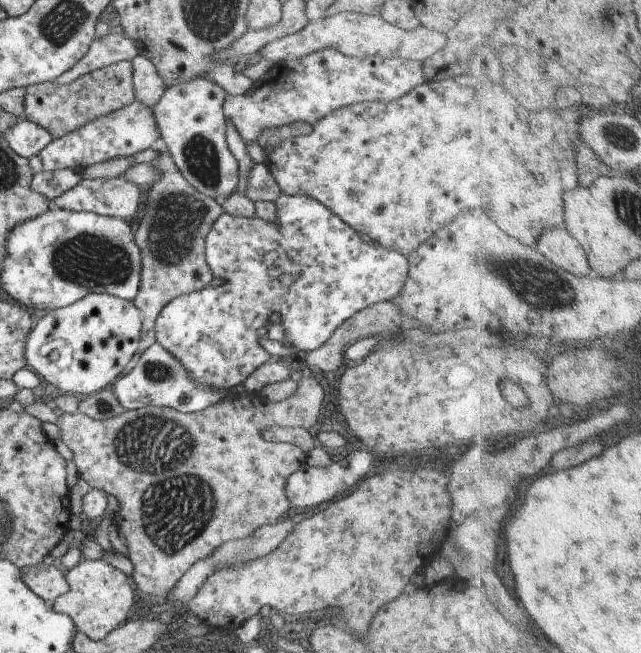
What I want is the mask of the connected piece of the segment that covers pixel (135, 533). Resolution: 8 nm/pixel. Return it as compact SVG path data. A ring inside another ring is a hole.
M313 377L301 378L297 383L297 391L295 394L281 402L273 403L260 396L256 396L255 398L250 396L239 400L237 395L229 394L203 410L187 414L169 407L147 405L138 409L125 410L119 416L110 419L92 419L79 412L73 413L72 415L63 413L58 418L53 413L53 408L46 402L34 402L30 405L25 404L23 405L23 410L25 413L29 413L33 418L38 418L42 422L56 424L61 432L60 440L73 452L73 464L75 464L75 468L78 470L78 476L85 480L92 489L99 489L106 494L110 494L117 500L118 510L115 517L112 518L112 524L125 536L127 556L132 564L132 572L129 577L131 578L136 594L141 599L147 601L147 603L161 602L163 598L166 598L179 578L183 576L183 573L194 562L206 557L224 542L245 538L255 532L255 530L261 528L261 526L275 524L292 512L289 501L284 495L284 484L291 473L294 473L306 464L306 454L295 445L289 443L268 443L260 434L266 426L308 428L317 422L317 414L319 414L321 402L323 402L323 390Z

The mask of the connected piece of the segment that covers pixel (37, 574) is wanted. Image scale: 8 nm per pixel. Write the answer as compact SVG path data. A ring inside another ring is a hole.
M38 562L31 567L21 568L20 577L22 581L50 606L54 600L68 590L65 577L53 565L46 565Z

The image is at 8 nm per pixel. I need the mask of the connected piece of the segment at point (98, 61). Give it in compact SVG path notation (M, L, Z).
M110 30L105 38L94 38L87 52L53 82L64 85L95 69L119 61L131 61L137 55L137 49L123 33L112 33Z

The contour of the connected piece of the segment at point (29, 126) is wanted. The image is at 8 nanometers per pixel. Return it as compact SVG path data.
M17 121L11 128L1 133L7 141L7 146L20 157L31 158L42 148L45 148L53 138L42 126L34 122Z

